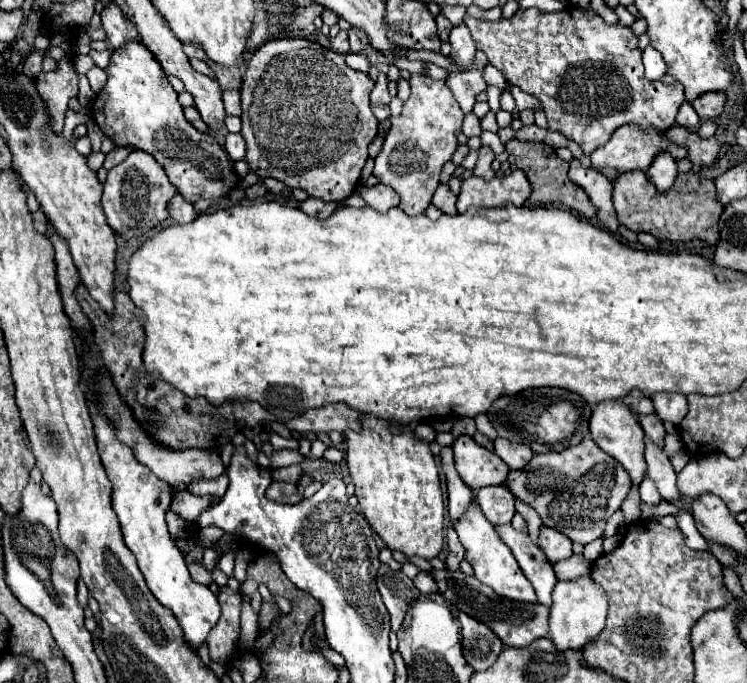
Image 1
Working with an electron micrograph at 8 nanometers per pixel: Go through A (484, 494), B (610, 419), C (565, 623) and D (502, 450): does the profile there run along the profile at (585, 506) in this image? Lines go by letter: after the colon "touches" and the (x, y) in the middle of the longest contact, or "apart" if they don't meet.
A: touches (509, 490)
B: touches (612, 457)
C: apart
D: touches (524, 466)

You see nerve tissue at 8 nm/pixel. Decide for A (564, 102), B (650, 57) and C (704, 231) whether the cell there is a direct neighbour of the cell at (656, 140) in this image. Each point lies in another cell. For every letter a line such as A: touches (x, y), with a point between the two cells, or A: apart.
A: touches (625, 125)
B: apart
C: touches (632, 170)

